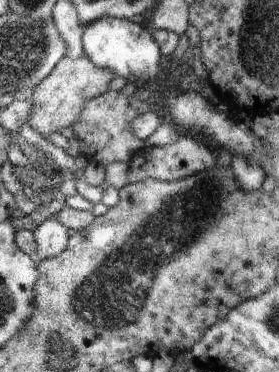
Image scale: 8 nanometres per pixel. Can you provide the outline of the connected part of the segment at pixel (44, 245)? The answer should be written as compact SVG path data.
M49 217L42 223L41 228L34 231L38 261L57 257L65 251L69 237L67 230L55 217Z

